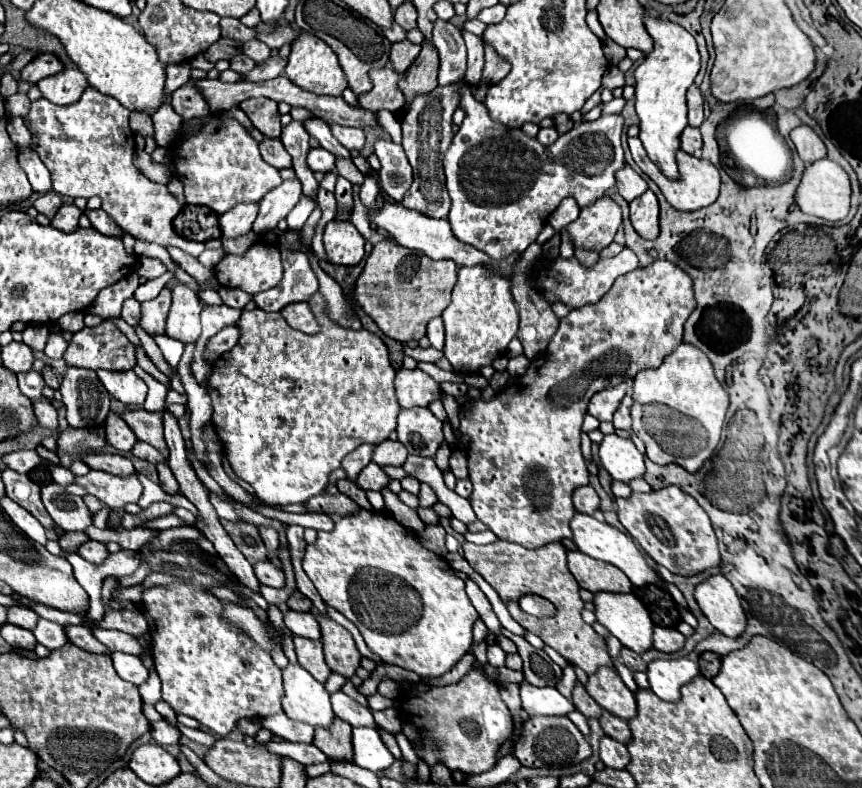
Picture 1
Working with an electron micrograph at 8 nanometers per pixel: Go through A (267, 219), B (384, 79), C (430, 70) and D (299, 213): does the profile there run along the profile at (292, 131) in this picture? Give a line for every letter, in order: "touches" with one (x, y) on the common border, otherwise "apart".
A: touches (301, 185)
B: apart
C: apart
D: touches (308, 196)

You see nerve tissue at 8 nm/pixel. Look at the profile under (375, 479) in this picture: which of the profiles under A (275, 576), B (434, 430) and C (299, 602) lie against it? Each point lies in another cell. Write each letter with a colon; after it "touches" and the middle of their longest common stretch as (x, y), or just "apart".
A: apart
B: apart
C: apart

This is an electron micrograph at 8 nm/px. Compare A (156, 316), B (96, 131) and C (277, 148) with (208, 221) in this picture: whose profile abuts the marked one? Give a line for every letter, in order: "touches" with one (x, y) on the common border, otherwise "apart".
A: apart
B: touches (181, 235)
C: apart

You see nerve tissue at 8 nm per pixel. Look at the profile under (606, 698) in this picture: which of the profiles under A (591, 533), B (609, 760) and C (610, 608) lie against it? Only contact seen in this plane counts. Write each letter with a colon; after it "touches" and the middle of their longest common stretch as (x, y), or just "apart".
A: apart
B: apart
C: apart

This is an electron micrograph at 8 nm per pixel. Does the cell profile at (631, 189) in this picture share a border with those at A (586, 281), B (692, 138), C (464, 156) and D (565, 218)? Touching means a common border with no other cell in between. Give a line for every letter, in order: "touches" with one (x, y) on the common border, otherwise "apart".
A: apart
B: apart
C: touches (615, 175)
D: apart

